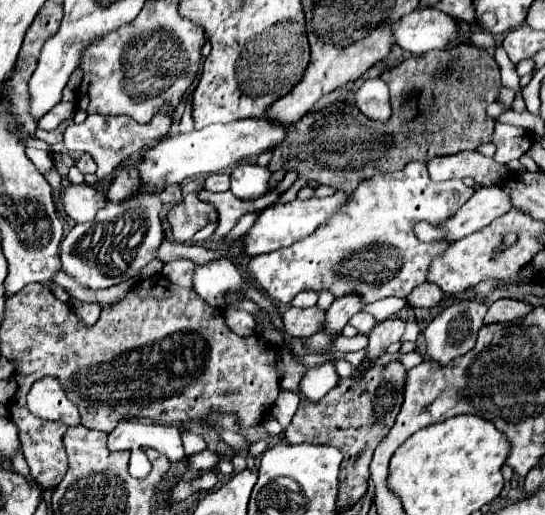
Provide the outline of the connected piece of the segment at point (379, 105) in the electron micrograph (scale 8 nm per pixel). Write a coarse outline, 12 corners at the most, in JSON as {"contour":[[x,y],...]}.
{"contour":[[368,79],[356,91],[358,109],[384,123],[392,115],[388,87]]}

